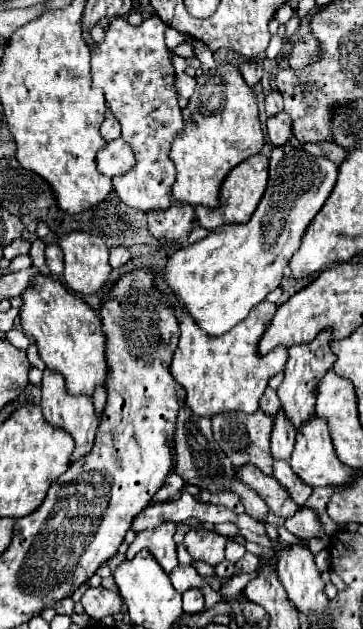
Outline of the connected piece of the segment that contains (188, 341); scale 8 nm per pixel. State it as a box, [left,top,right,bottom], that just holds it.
[171,302,287,418]

